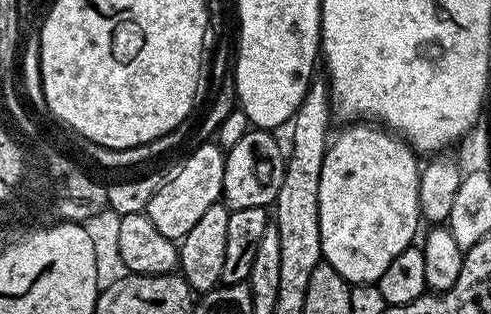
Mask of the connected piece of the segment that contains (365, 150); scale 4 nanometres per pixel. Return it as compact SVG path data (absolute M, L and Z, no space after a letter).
M351 124L343 128L339 135L337 134L334 135L333 141L327 147L327 155L323 161L321 180L319 181L319 223L321 224L323 258L348 284L375 284L378 283L381 272L385 272L385 268L389 268L389 264L393 264L394 258L401 256L401 252L405 252L405 248L416 241L415 233L419 230L419 222L421 223L419 213L419 172L421 162L415 151L398 134L386 128L380 128L378 125Z

